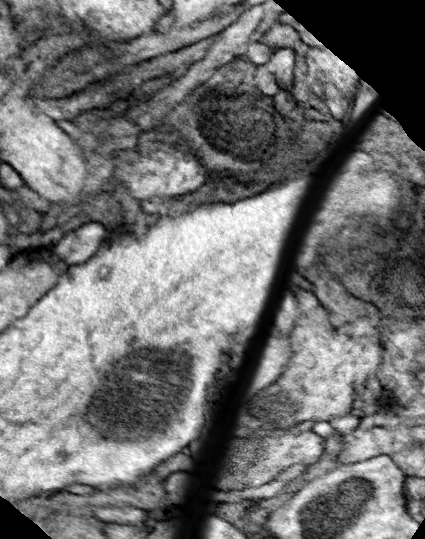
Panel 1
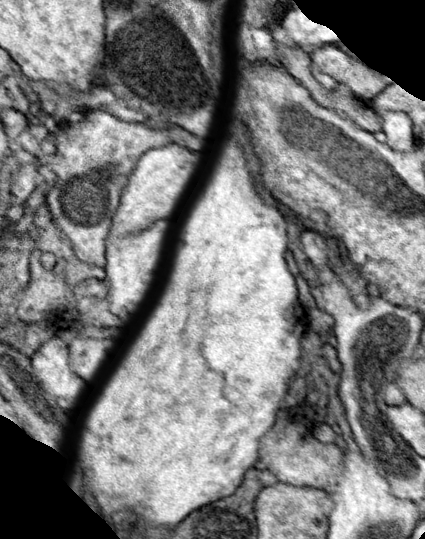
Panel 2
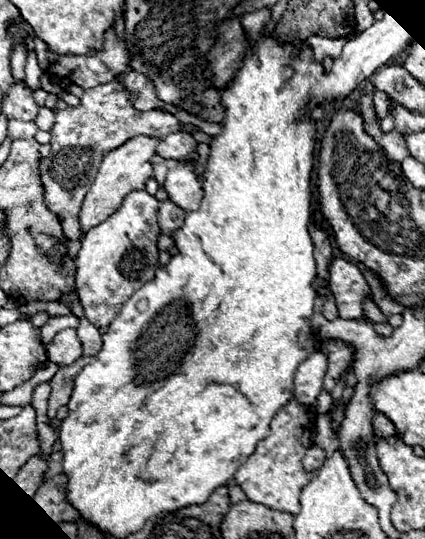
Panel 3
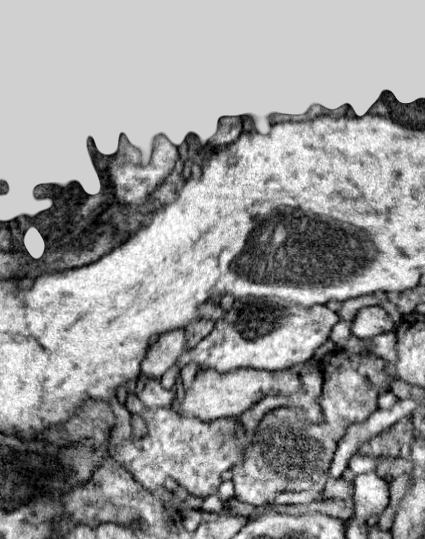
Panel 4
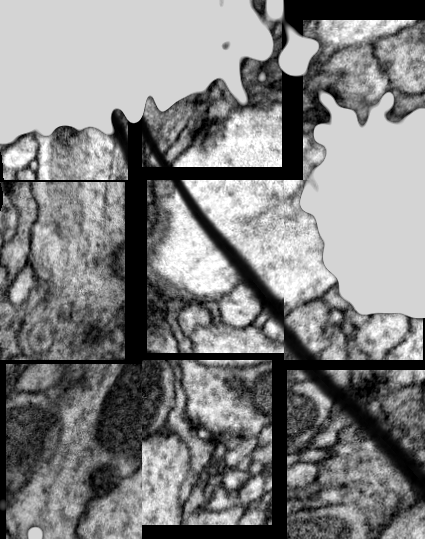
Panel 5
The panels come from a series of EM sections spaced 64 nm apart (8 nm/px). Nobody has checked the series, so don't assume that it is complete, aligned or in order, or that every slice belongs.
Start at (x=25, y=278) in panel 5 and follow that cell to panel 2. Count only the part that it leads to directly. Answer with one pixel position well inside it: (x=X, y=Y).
(x=258, y=45)

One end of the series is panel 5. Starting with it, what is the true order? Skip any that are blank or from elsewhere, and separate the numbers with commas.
5, 2, 3, 1, 4

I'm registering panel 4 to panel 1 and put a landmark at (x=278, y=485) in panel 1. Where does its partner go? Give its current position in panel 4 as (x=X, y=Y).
(x=296, y=500)

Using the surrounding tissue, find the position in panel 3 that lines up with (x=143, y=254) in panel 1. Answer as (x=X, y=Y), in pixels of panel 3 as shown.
(x=285, y=322)

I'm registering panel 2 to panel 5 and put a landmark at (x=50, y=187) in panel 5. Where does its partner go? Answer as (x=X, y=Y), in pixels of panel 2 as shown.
(x=334, y=128)

